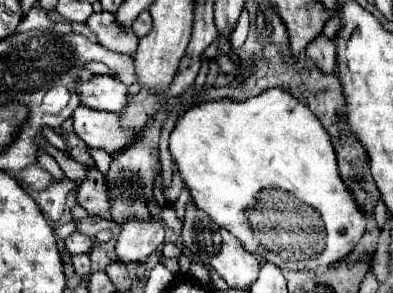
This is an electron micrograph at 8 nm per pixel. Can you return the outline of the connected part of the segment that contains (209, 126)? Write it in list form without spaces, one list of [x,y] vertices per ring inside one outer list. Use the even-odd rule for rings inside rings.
[[[270,88],[260,96],[248,98],[244,102],[220,98],[188,106],[186,112],[176,120],[176,126],[170,134],[170,154],[182,182],[190,190],[194,206],[206,212],[220,228],[236,236],[246,252],[258,256],[260,260],[272,262],[280,270],[316,270],[320,266],[330,266],[332,262],[338,262],[342,256],[346,256],[364,234],[366,218],[362,218],[362,212],[358,206],[354,206],[350,192],[338,178],[330,136],[318,118],[314,118],[314,114],[304,104],[300,104],[282,88]],[[272,188],[290,190],[294,198],[316,208],[322,222],[300,220],[300,208],[296,210],[296,206],[294,212],[284,210],[268,216],[268,190]]]

